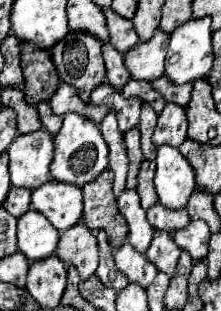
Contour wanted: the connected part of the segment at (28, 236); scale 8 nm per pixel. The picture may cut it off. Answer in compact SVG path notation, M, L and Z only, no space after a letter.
M29 210L17 224L17 240L19 252L23 252L31 262L37 262L55 254L59 232L49 224L49 220L45 220L45 216Z

